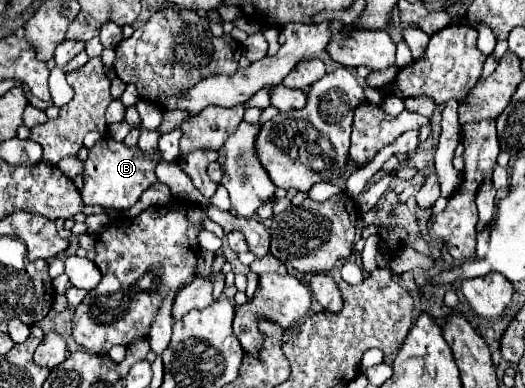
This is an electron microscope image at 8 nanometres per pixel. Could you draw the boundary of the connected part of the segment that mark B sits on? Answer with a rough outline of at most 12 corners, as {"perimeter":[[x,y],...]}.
{"perimeter":[[106,134],[84,162],[84,204],[128,210],[160,160]]}

